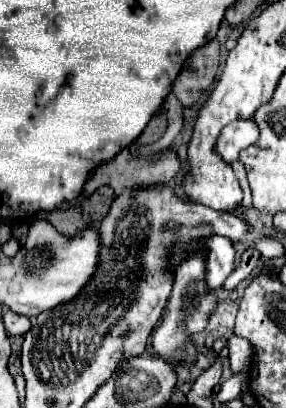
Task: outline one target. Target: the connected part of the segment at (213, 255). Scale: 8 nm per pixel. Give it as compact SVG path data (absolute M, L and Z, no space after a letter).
M225 236L205 238L207 244L207 286L211 290L221 288L229 274L235 270L235 248Z

